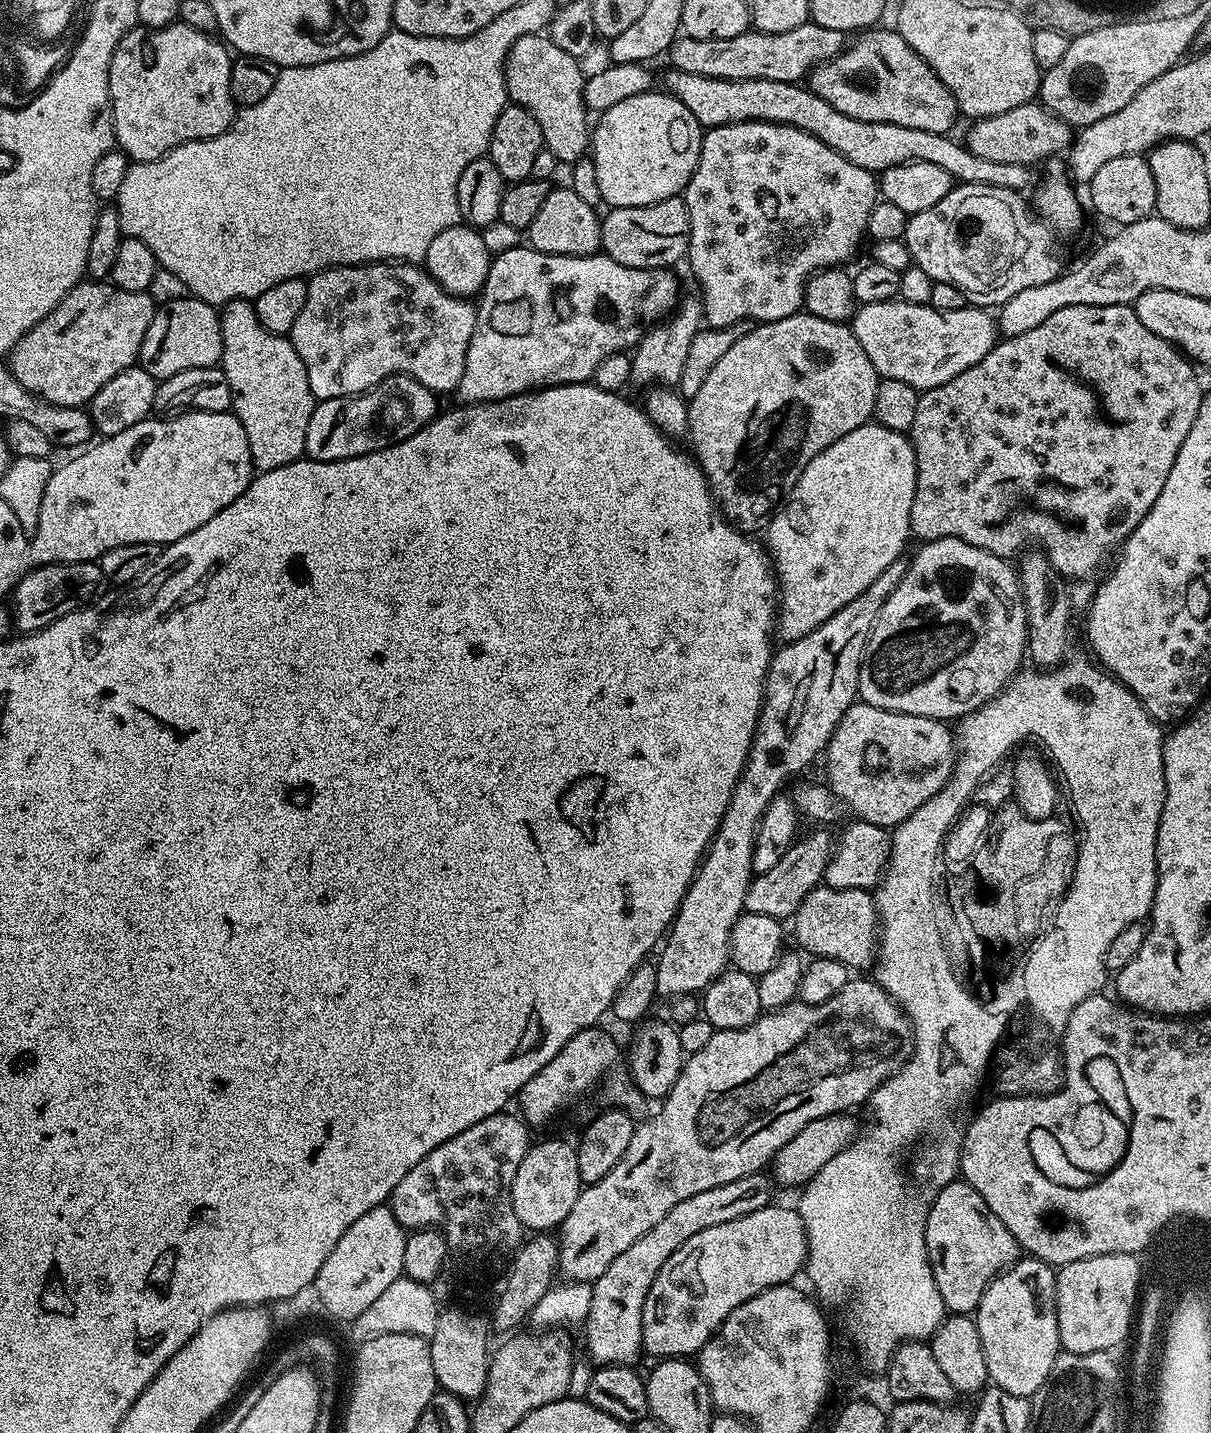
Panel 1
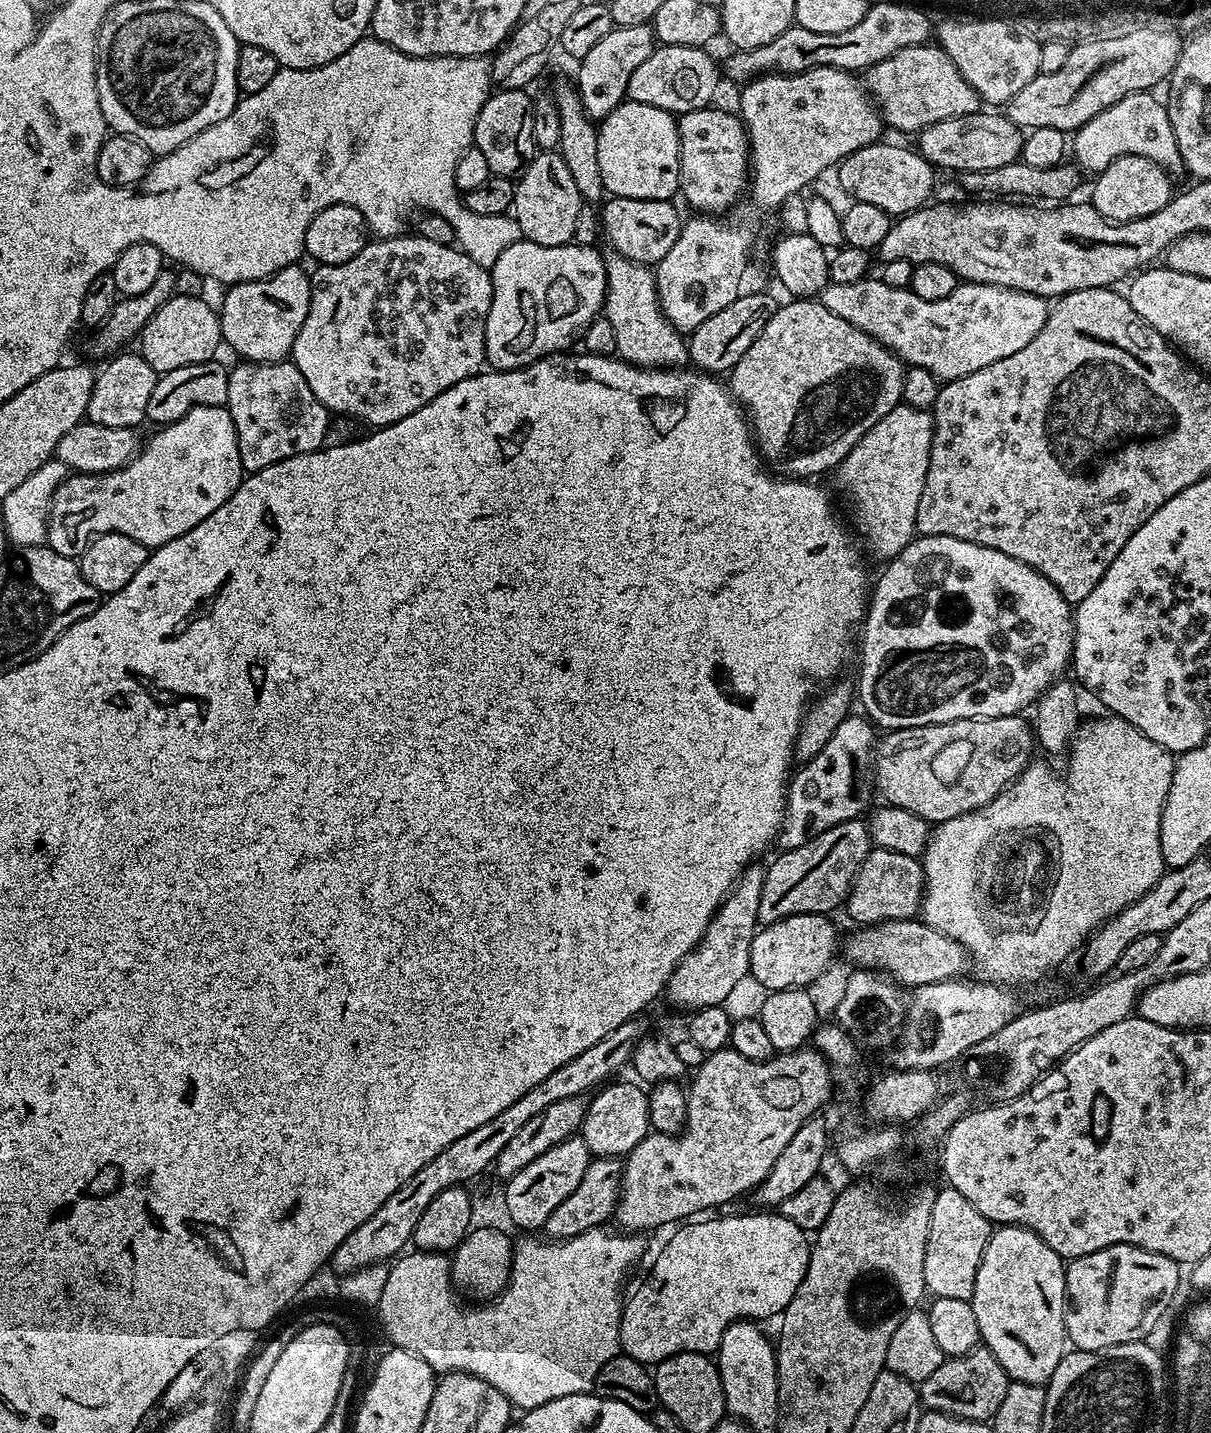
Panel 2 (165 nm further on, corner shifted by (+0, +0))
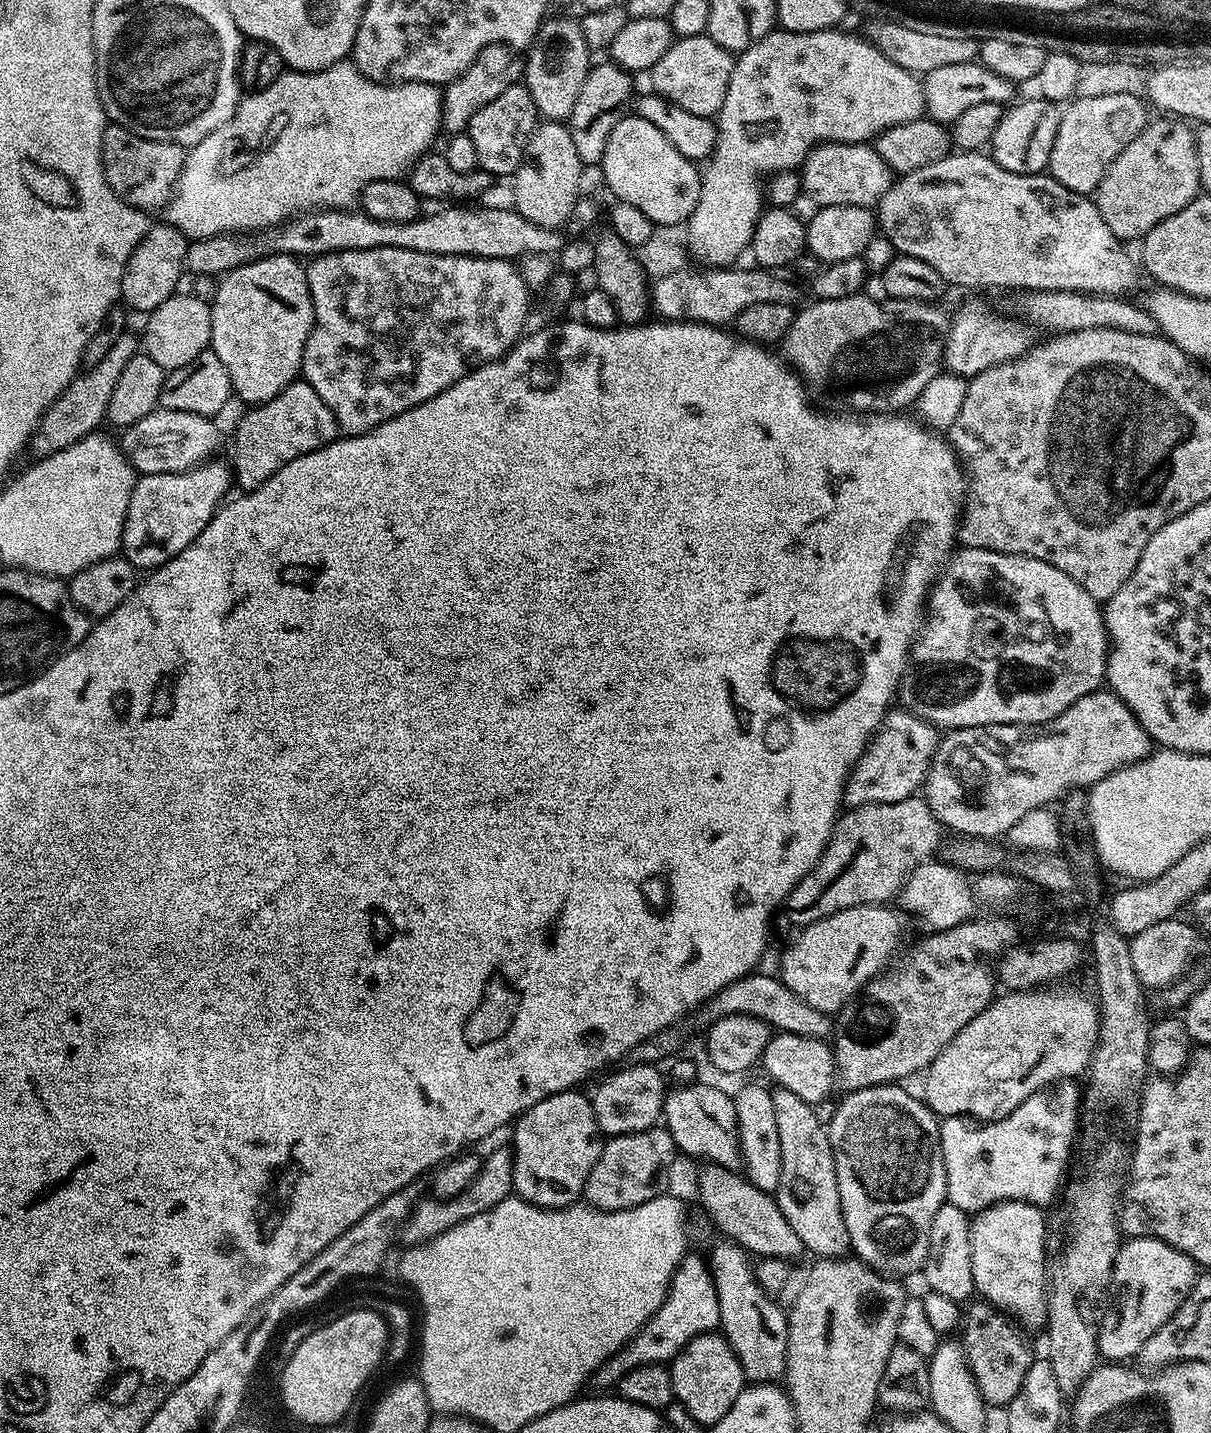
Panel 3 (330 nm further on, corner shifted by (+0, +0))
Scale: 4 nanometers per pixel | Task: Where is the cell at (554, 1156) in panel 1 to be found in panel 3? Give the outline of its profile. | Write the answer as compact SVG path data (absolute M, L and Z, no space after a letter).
M580 1090L556 1092L521 1114L511 1132L515 1195L535 1208L575 1205L583 1197L586 1178L590 1178L590 1170L594 1170L606 1143L594 1118L591 1099Z

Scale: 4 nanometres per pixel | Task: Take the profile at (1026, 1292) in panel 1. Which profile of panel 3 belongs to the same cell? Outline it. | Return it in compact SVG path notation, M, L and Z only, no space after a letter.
M1004 1200L1001 1204L983 1208L970 1220L970 1266L974 1270L976 1292L1025 1329L1043 1329L1048 1319L1048 1274L1044 1271L1046 1216L1040 1212L1043 1211L1037 1205Z

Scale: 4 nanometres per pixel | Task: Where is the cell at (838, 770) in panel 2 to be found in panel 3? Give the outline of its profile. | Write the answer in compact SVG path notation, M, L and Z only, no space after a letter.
M903 710L889 711L883 724L876 729L867 748L860 756L860 761L852 767L848 780L844 783L843 803L848 808L861 808L867 804L893 804L917 795L924 787L924 779L928 776L928 767L932 755L940 744L941 733L935 724L928 724L912 712Z

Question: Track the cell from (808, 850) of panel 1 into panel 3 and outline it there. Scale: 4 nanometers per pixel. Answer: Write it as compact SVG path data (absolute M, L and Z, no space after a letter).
M919 795L906 798L893 804L867 804L861 808L848 808L837 819L836 828L828 839L826 850L810 871L792 887L792 893L786 901L788 920L795 926L813 924L838 910L863 904L887 905L888 900L897 895L903 884L918 865L933 859L936 847L941 847L940 832L942 825L938 817L930 810L927 800Z

